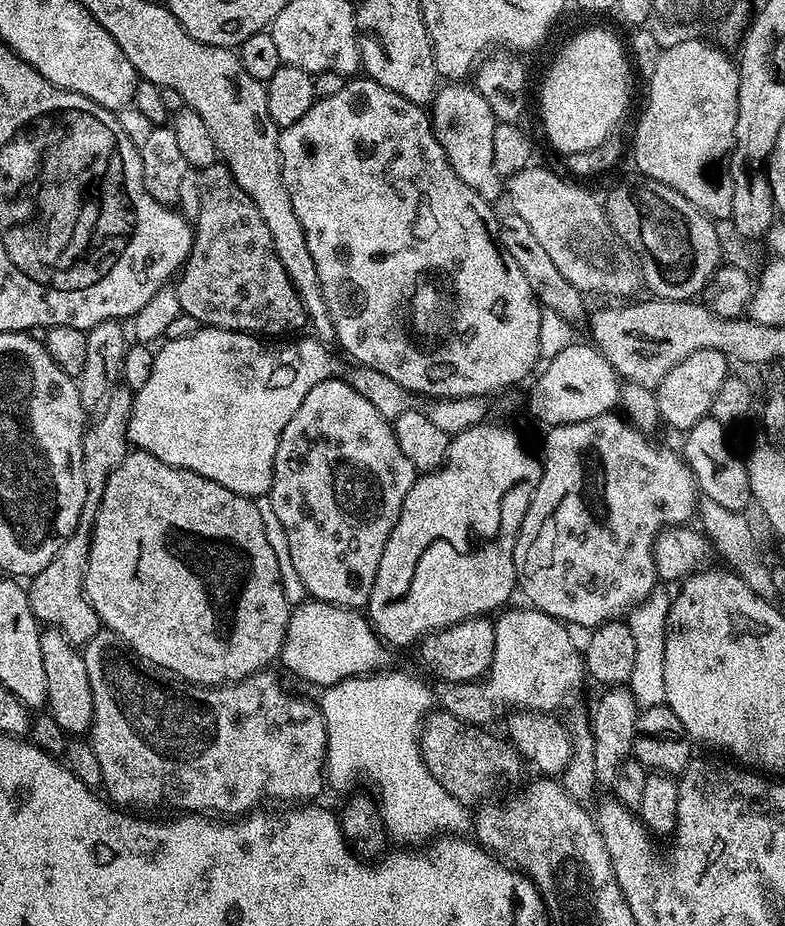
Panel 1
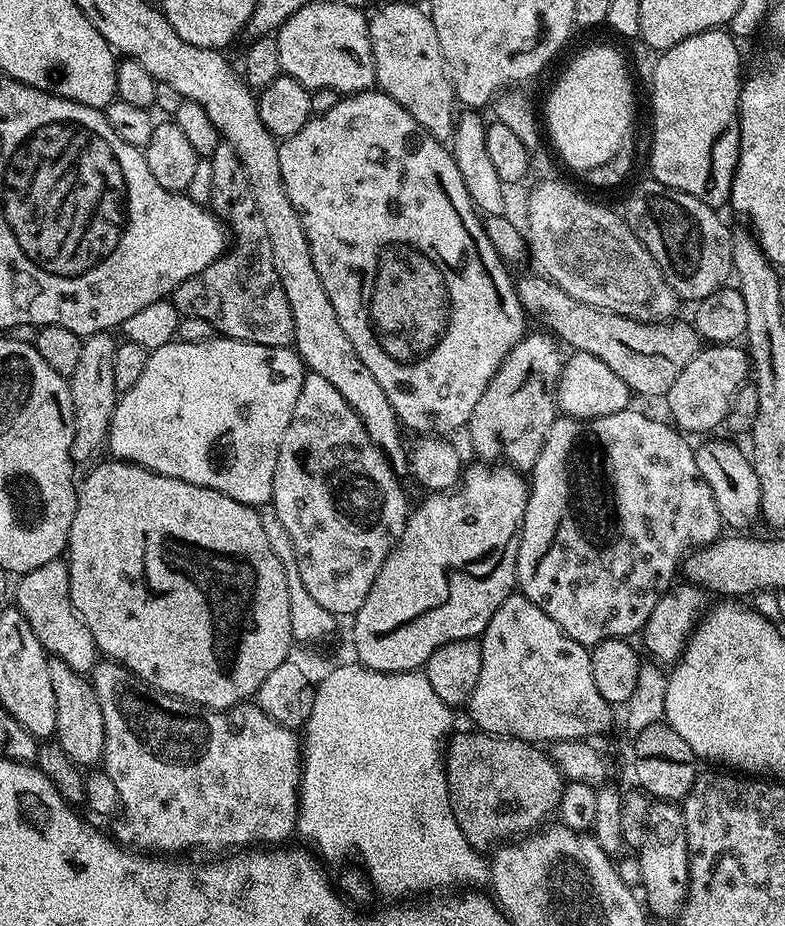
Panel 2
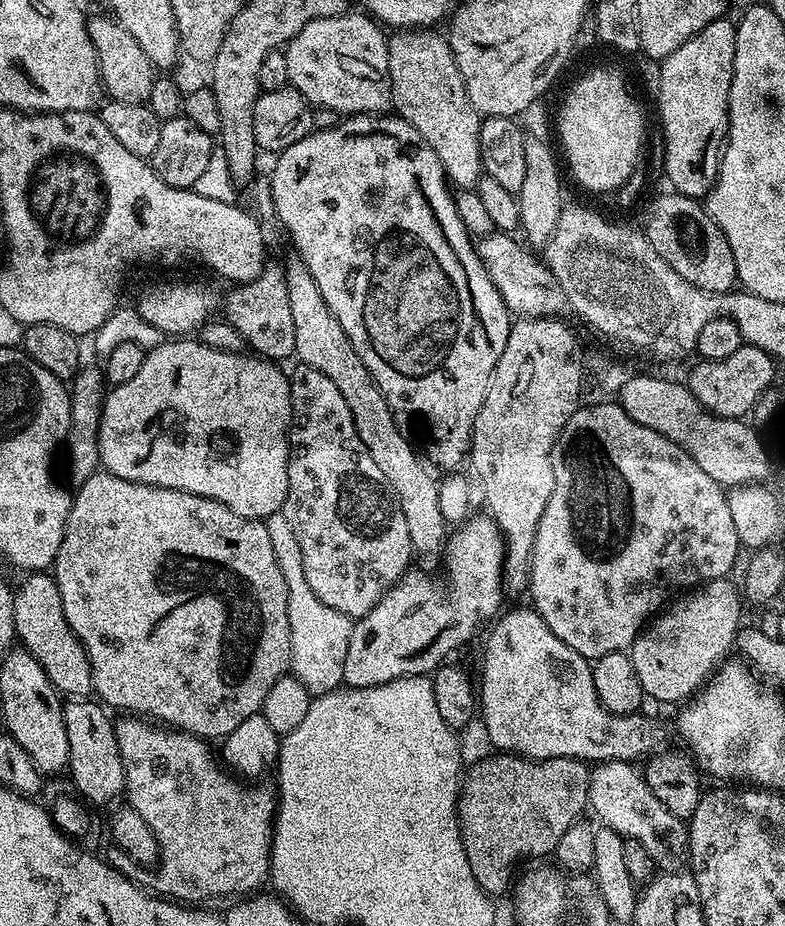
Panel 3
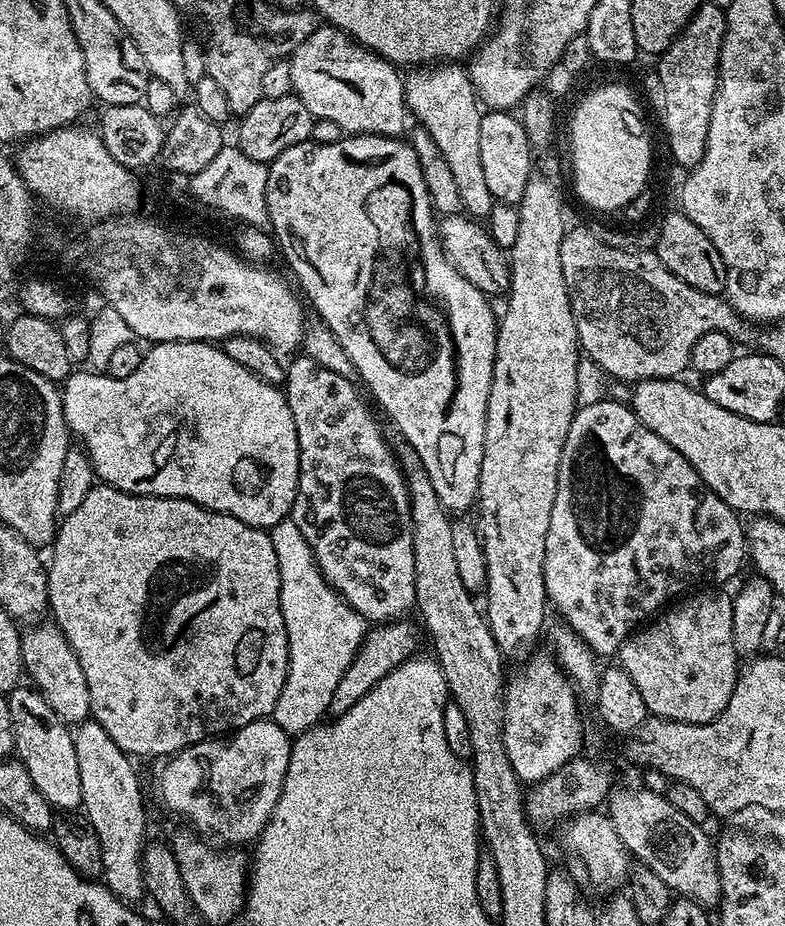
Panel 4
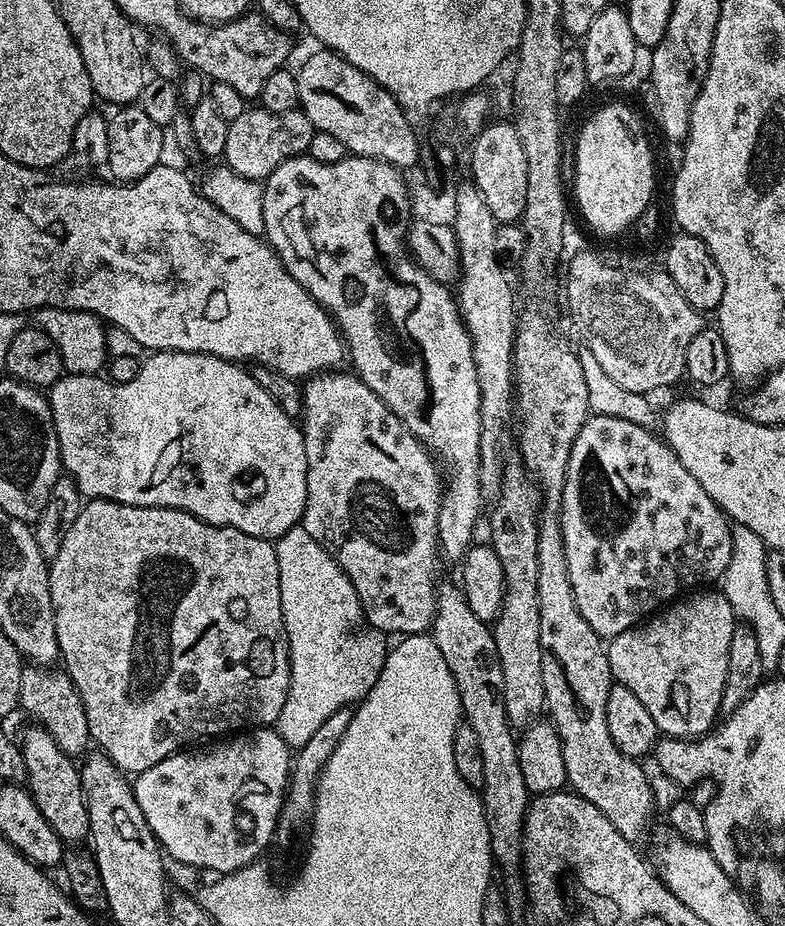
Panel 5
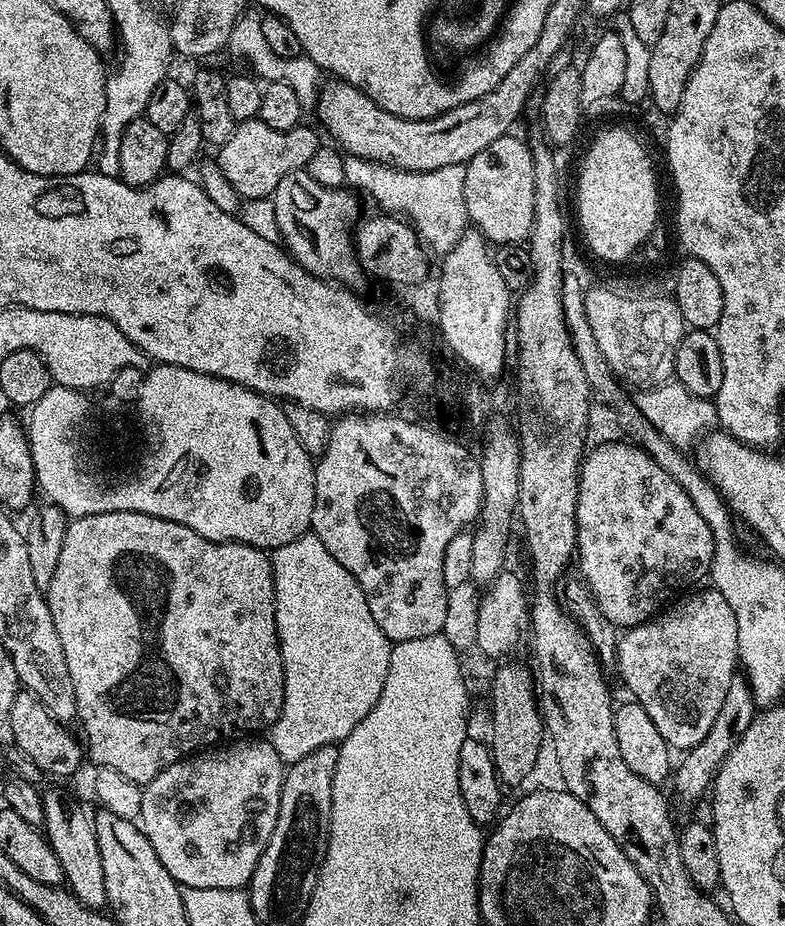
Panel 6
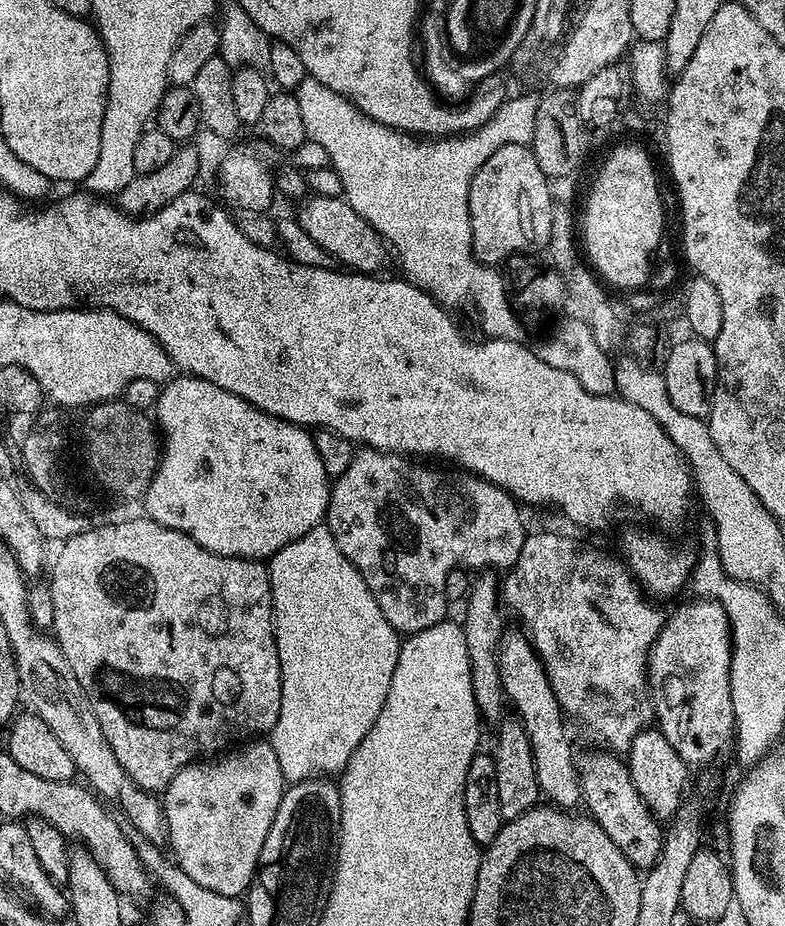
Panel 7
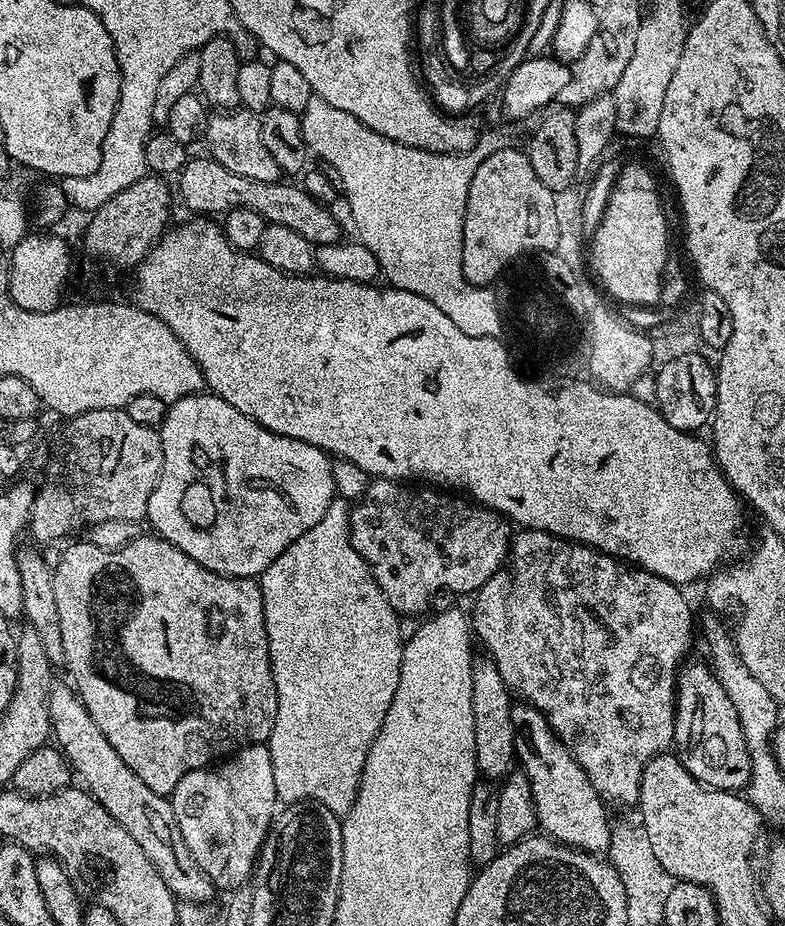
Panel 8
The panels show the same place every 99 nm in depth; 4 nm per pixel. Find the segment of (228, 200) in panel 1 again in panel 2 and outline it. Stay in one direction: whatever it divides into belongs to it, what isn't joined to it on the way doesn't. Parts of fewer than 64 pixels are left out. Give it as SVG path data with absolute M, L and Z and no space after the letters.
M223 142L210 159L213 164L210 207L230 229L231 239L233 236L236 241L233 244L231 241L224 255L206 266L206 270L183 280L172 291L170 302L181 316L203 318L210 322L213 333L229 336L231 340L275 348L289 347L294 341L294 314L290 314L286 290L282 290L282 282L278 282L270 238L266 238L266 226L256 209L246 170L235 150Z

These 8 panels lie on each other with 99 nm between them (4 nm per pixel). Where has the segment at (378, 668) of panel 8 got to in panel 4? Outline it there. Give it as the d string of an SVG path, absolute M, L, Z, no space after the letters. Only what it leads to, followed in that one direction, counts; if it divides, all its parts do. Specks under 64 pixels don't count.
M292 519L275 524L270 535L274 554L278 554L280 609L288 635L288 680L271 719L295 738L325 719L338 682L342 682L342 674L346 674L364 641L366 621L326 582L310 550L310 542L302 538L302 530L298 530Z

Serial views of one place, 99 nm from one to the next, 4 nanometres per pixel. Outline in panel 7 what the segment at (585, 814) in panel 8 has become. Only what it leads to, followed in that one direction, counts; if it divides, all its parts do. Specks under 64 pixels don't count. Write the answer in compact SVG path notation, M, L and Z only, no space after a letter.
M505 631L500 637L500 646L496 653L500 685L504 687L507 703L514 711L515 719L526 730L534 754L536 785L539 786L543 799L555 807L565 810L575 809L581 803L580 777L578 760L572 757L572 744L568 741L568 732L564 729L566 717L560 709L558 698L544 672L544 664L536 647L523 631Z

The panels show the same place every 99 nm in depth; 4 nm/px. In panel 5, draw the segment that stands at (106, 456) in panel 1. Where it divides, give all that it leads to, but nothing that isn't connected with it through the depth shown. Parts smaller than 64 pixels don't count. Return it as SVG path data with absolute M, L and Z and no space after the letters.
M24 666L20 669L19 707L33 716L35 723L44 728L60 749L73 758L80 758L89 751L92 735L86 722L82 698L68 673L52 666Z

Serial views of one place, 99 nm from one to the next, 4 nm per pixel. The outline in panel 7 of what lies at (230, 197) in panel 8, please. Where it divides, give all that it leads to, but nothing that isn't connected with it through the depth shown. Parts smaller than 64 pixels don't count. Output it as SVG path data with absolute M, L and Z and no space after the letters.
M312 194L307 198L309 200L301 206L300 214L298 213L298 221L302 230L310 238L314 238L314 242L322 250L328 252L333 261L341 260L344 263L341 265L365 274L379 273L384 259L390 256L390 249L381 236L370 226L370 222L366 222L366 218L359 216L348 205L347 200L339 196L326 198Z

